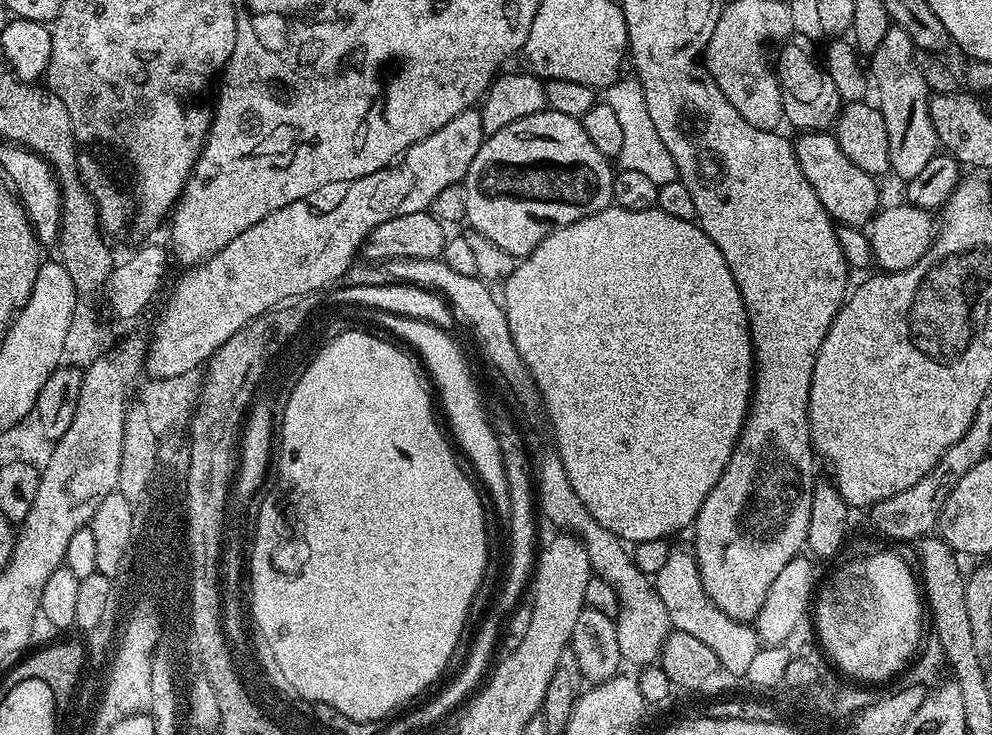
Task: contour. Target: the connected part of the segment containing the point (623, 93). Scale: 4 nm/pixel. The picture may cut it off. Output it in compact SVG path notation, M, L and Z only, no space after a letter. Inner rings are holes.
M622 76L605 91L604 102L613 107L614 114L621 123L623 144L618 157L621 168L641 171L659 185L676 180L677 167L670 152L663 145L662 138L659 137L658 130L655 129L647 111L640 81L632 76L629 78Z

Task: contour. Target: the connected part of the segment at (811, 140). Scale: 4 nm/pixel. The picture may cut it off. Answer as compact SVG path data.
M801 131L797 136L800 137L795 137L794 147L798 166L802 174L806 174L806 182L814 186L814 194L818 194L818 202L822 202L822 206L837 225L849 224L851 228L863 229L882 204L880 192L876 189L877 177L866 174L866 170L858 170L858 166L854 166L854 162L850 162L850 158L842 154L831 131Z

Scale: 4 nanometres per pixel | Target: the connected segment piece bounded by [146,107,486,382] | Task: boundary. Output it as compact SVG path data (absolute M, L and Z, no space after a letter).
M470 107L458 114L458 118L450 118L450 122L446 122L446 126L442 126L434 134L407 148L398 162L374 174L366 174L366 178L351 181L341 191L345 192L341 194L340 201L329 212L315 212L308 200L295 200L290 206L282 206L282 210L274 210L274 214L266 214L262 222L254 222L250 230L242 230L242 234L238 234L234 242L222 246L218 254L214 254L203 264L189 267L185 271L188 273L173 286L172 293L160 312L160 321L150 335L147 375L157 376L160 382L167 382L172 377L173 370L185 375L192 365L208 362L231 336L238 334L238 330L242 330L259 316L281 307L285 302L311 297L311 292L320 292L328 287L331 289L337 282L343 281L347 277L349 266L363 249L368 235L390 218L402 218L402 214L418 214L431 209L439 192L446 190L446 186L463 181L470 170L470 162L474 162L474 154L478 154L485 139L479 111Z

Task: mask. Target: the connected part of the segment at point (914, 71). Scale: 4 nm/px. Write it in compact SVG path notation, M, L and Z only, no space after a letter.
M889 26L886 38L878 42L878 50L870 53L870 60L870 76L874 81L874 94L876 90L877 96L875 99L886 122L886 138L890 138L890 172L900 182L907 182L924 169L930 158L938 154L934 122L930 122L930 91L922 76L918 50L906 30Z

